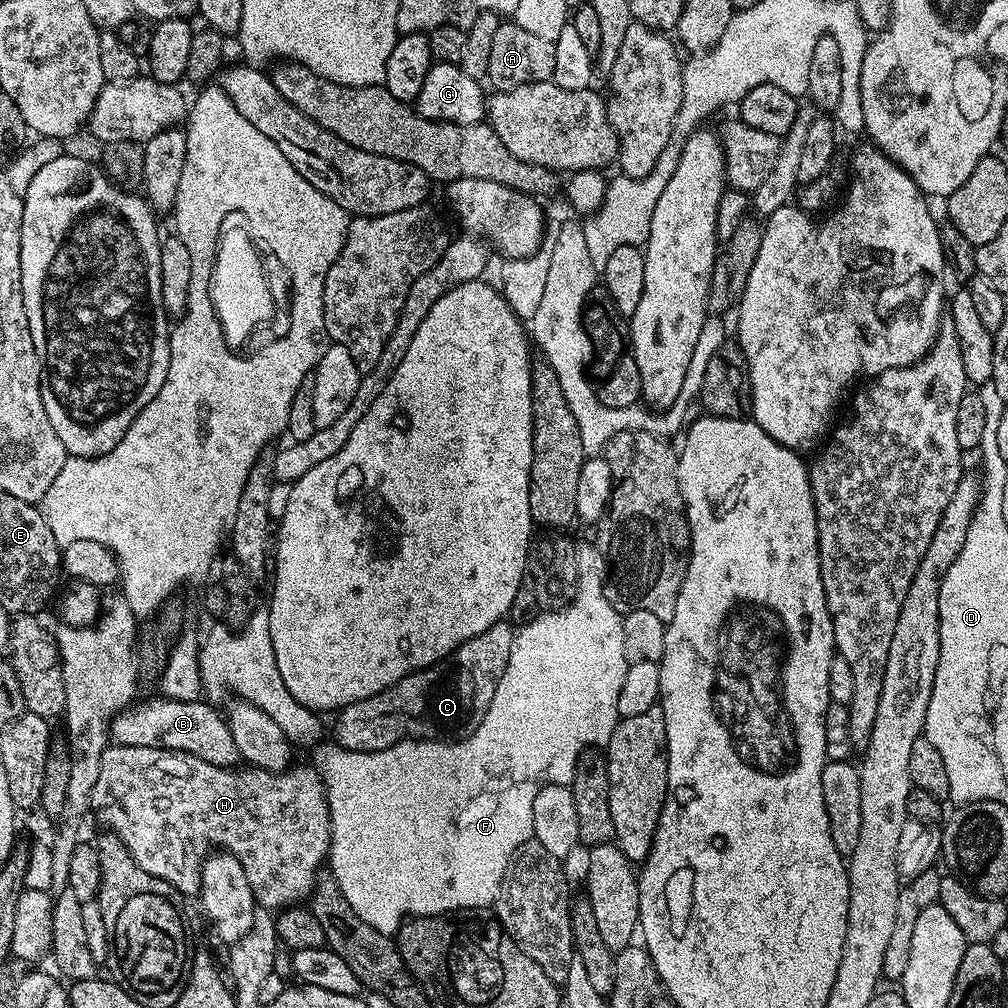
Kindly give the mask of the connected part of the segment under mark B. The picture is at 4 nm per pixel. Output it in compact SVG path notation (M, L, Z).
M155 699L148 700L145 704L137 703L135 706L129 706L113 716L110 736L116 744L143 748L169 748L172 752L194 754L202 758L202 762L210 762L219 768L231 768L240 760L238 746L234 746L234 738L230 735L228 723L222 712L216 709L219 707L203 699L194 702Z

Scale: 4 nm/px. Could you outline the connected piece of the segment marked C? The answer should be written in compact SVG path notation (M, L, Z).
M508 622L490 626L451 654L430 665L403 676L386 690L370 698L339 709L335 743L348 752L377 752L399 744L401 740L442 740L451 742L469 736L486 718L490 698L510 662L514 628Z

